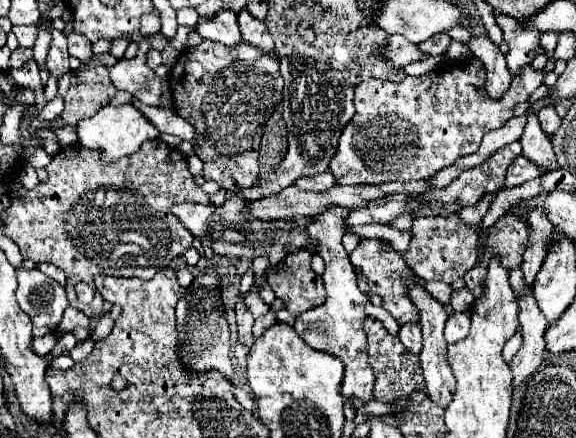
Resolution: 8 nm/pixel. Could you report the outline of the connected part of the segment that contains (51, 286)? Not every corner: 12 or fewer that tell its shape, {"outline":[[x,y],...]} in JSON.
{"outline":[[18,269],[16,299],[32,337],[54,333],[70,305],[38,269]]}

